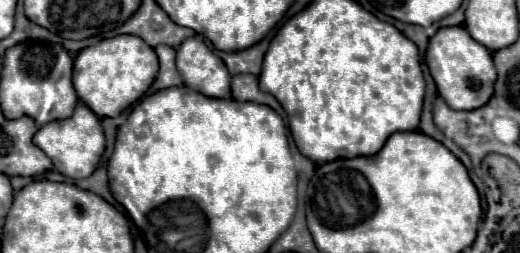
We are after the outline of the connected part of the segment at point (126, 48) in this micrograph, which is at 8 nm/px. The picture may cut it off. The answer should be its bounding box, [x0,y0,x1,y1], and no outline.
[73,34,159,118]

